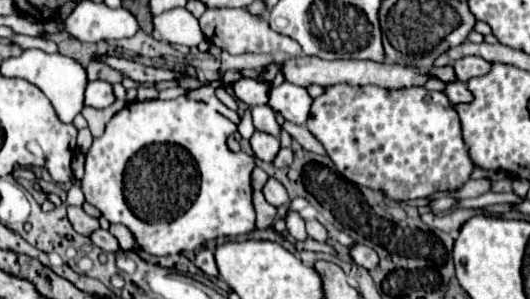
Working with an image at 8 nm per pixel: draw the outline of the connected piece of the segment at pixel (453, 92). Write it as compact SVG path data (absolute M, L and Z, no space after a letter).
M457 81L457 83L447 83L445 95L449 97L451 103L467 103L467 101L471 101L471 91L469 91L467 85L461 83L461 81Z

